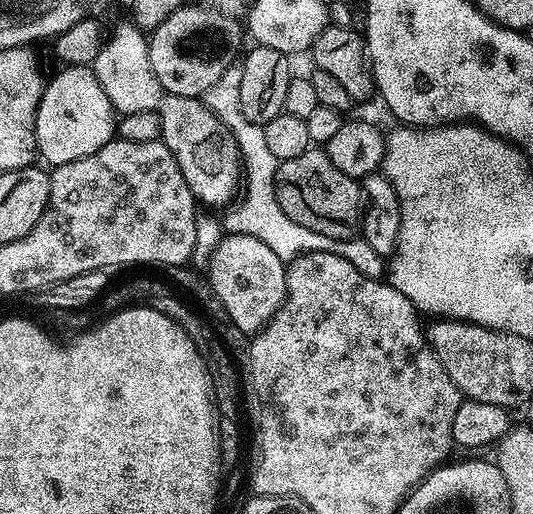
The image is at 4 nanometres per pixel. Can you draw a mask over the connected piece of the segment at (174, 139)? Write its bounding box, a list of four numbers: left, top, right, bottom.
[91,23,243,209]

